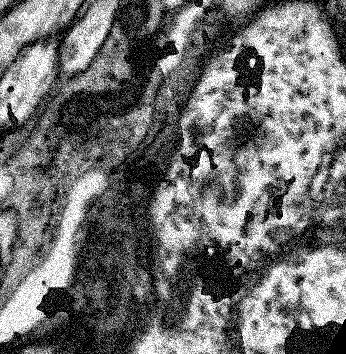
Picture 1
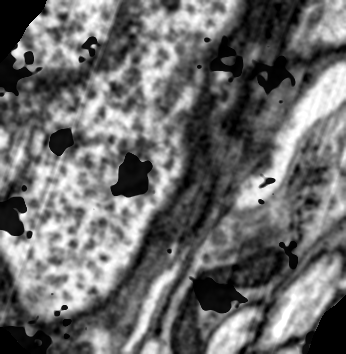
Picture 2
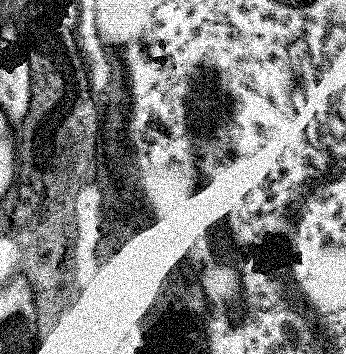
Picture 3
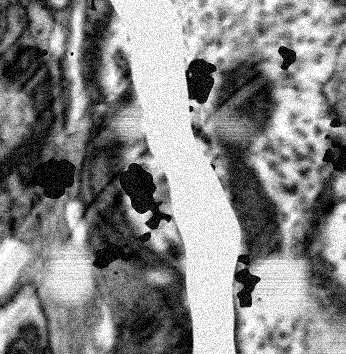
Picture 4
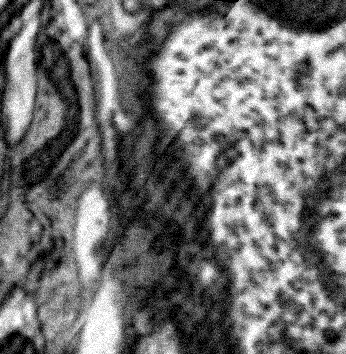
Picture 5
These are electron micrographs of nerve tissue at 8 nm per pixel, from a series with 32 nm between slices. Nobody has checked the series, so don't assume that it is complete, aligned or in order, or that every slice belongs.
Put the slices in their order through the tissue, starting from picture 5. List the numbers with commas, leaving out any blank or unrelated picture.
5, 2, 1, 3, 4

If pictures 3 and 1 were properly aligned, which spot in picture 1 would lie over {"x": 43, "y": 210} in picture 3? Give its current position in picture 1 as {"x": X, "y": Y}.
{"x": 49, "y": 166}

